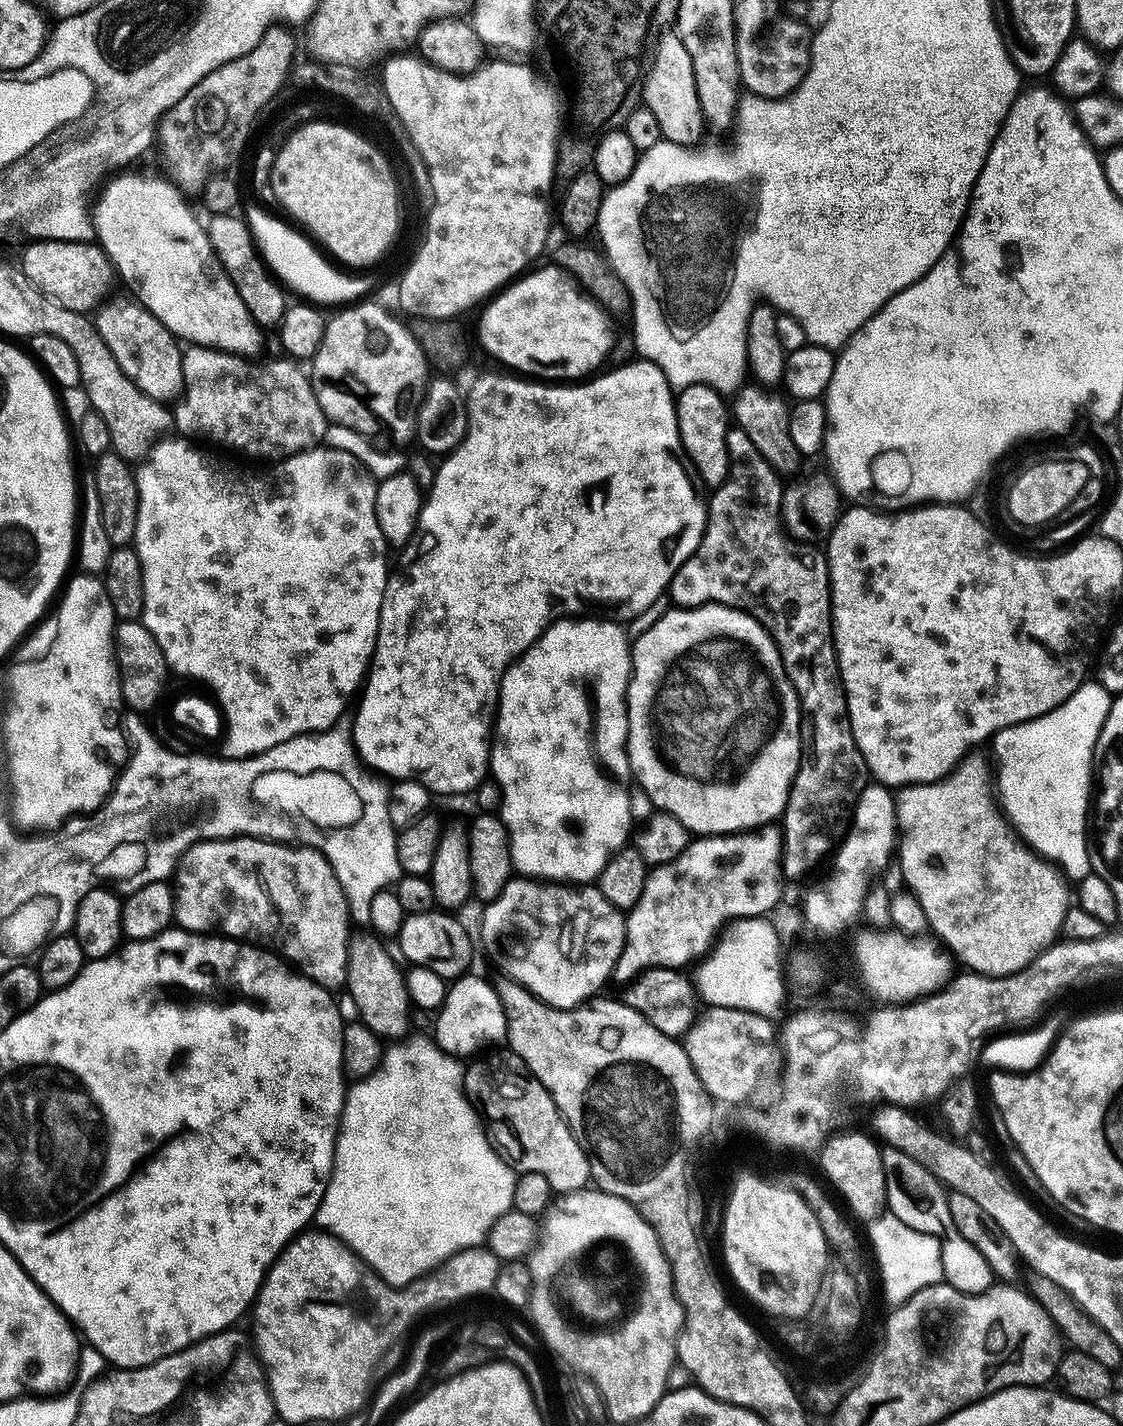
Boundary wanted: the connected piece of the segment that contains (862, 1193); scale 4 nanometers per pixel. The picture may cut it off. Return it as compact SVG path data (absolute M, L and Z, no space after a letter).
M837 1131L824 1141L818 1152L820 1164L824 1167L829 1182L840 1191L841 1198L848 1203L847 1211L856 1220L858 1218L864 1220L863 1222L871 1222L876 1217L885 1215L888 1199L884 1163L880 1157L882 1148L871 1135L868 1137L860 1132L843 1131Z

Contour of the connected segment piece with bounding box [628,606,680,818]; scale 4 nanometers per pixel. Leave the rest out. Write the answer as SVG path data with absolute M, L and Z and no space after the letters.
M669 607L665 616L660 616L640 637L631 641L632 645L632 677L628 683L628 767L635 783L646 794L650 794L650 802L656 810L670 814L674 818L680 816L680 778L666 774L650 744L648 728L644 728L644 718L648 712L648 704L652 700L654 688L664 672L666 662L670 662L676 654L680 654L680 608Z

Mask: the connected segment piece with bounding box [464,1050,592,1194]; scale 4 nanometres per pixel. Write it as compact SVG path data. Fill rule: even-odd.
M503 1051L496 1052L493 1056L481 1055L471 1061L472 1065L469 1063L464 1069L464 1095L486 1121L487 1131L497 1149L507 1157L517 1173L542 1174L542 1178L550 1182L553 1193L567 1194L589 1187L592 1167L588 1165L588 1156L584 1152L584 1147L576 1140L576 1135L569 1130L554 1098L546 1090L546 1086L542 1086L542 1082L534 1078L526 1062L522 1062L522 1058L518 1058L516 1052Z

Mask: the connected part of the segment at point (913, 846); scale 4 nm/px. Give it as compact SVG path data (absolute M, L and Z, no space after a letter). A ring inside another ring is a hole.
M969 754L956 765L956 769L948 776L935 780L933 784L909 784L895 793L896 823L898 827L898 864L900 872L904 875L907 891L918 898L922 910L926 910L929 929L934 933L935 939L957 961L965 964L965 969L983 976L1006 976L1022 970L1027 964L1061 935L1062 918L1066 918L1066 910L1070 906L1070 888L1065 877L1055 864L1042 856L1037 856L1019 836L1016 835L1011 824L998 809L994 801L994 784L990 779L988 768L982 757Z

